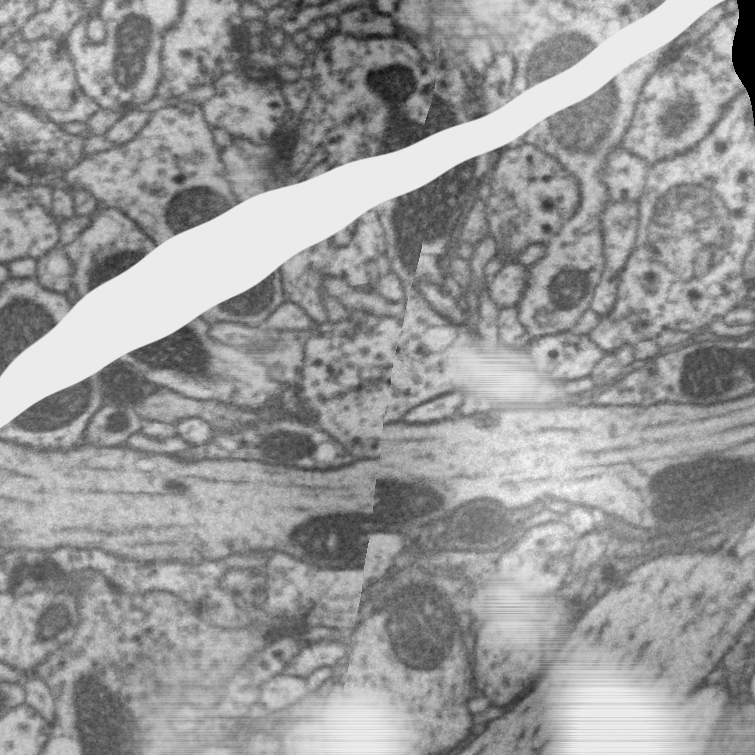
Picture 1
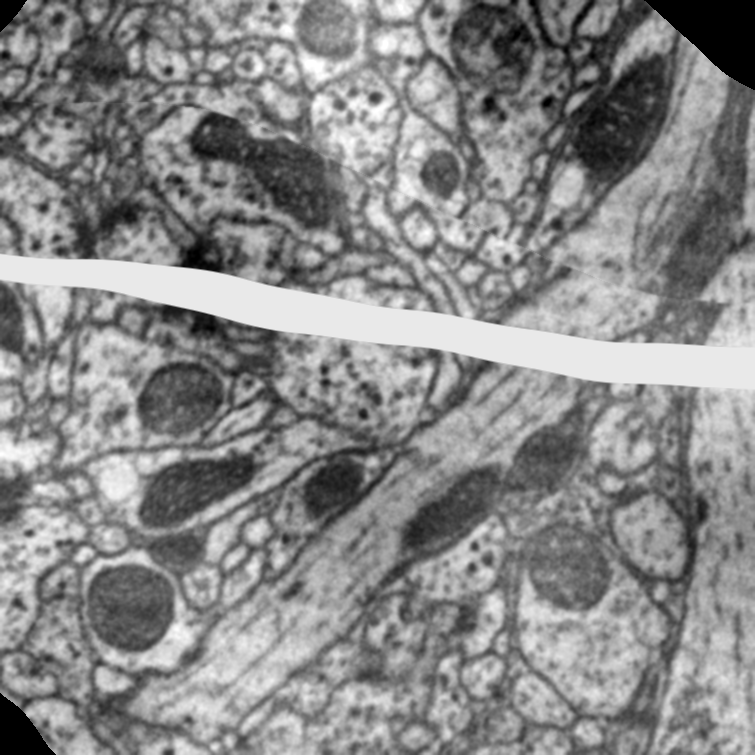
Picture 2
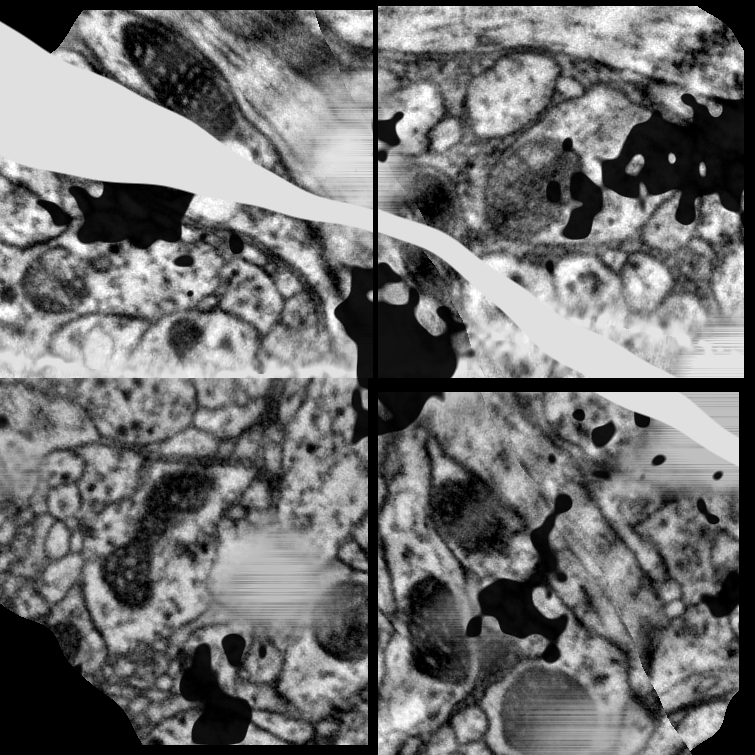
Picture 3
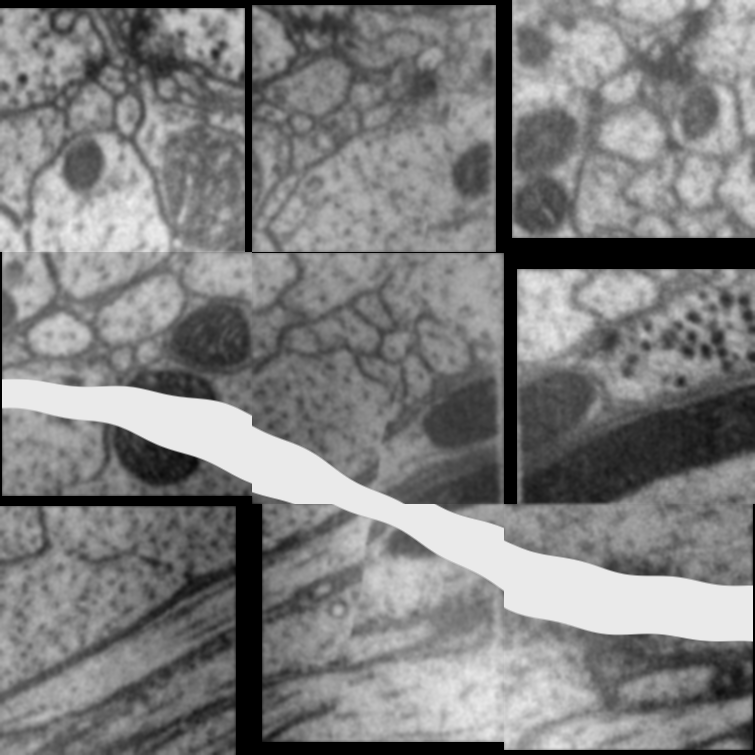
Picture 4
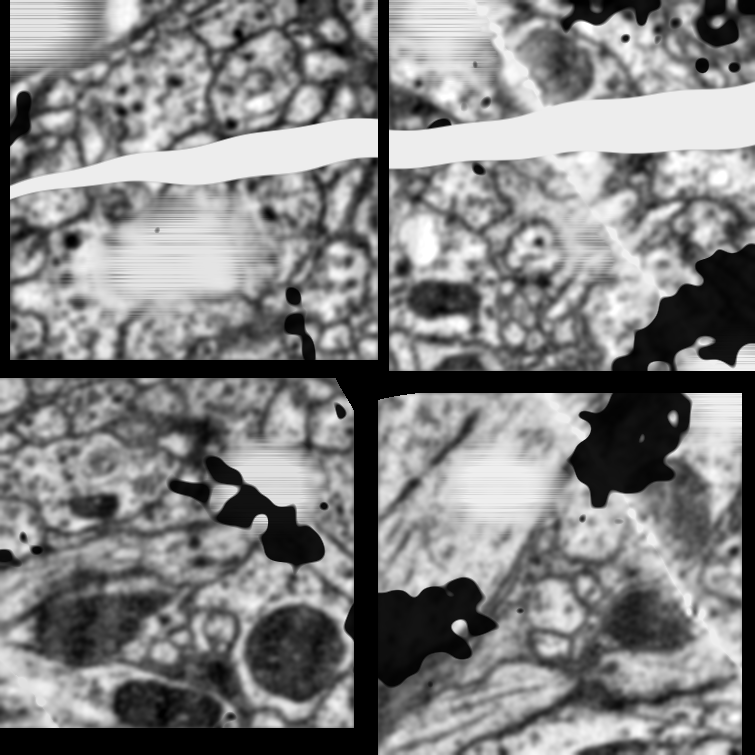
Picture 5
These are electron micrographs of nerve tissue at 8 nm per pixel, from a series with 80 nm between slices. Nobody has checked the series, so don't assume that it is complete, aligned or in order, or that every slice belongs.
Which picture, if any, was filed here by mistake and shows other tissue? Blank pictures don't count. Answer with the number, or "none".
4

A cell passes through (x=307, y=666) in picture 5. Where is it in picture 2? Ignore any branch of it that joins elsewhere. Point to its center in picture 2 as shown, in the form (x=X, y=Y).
(x=136, y=621)

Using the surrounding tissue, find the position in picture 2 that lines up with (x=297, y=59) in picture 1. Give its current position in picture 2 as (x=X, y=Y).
(x=129, y=178)

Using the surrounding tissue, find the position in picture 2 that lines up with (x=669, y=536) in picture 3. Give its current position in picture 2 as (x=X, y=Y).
(x=279, y=730)

